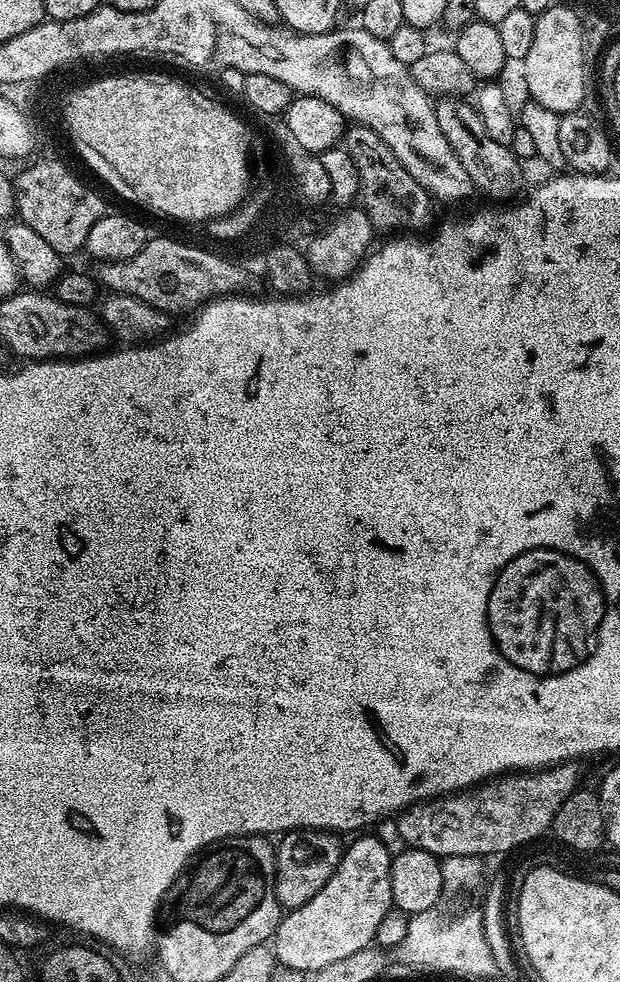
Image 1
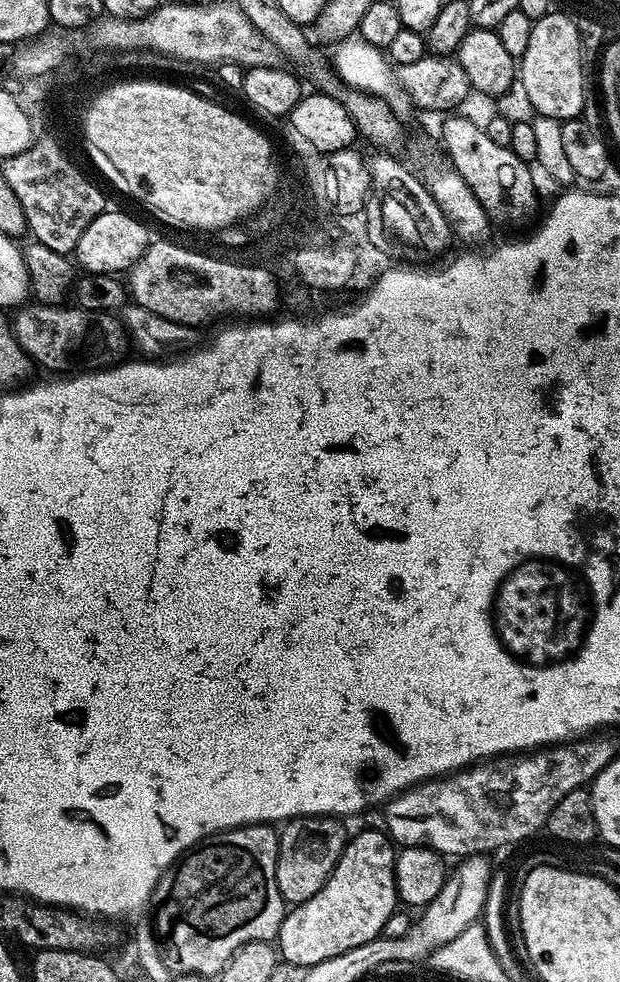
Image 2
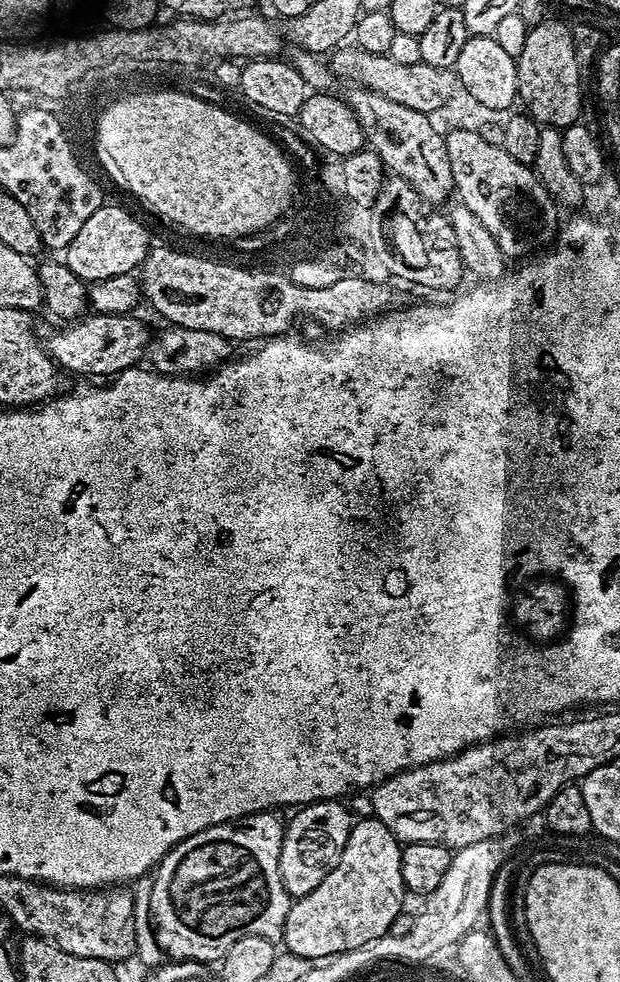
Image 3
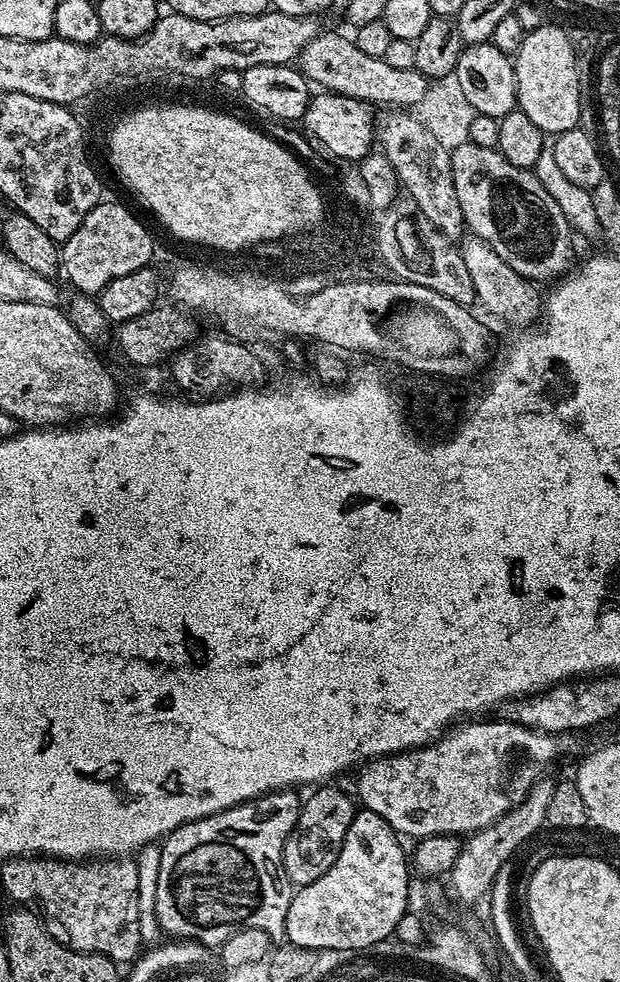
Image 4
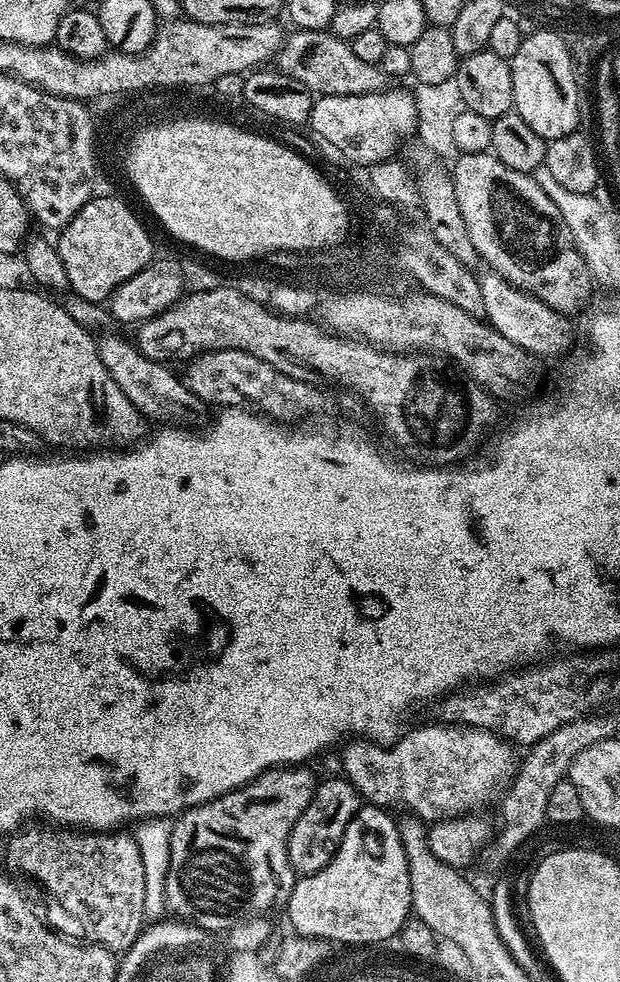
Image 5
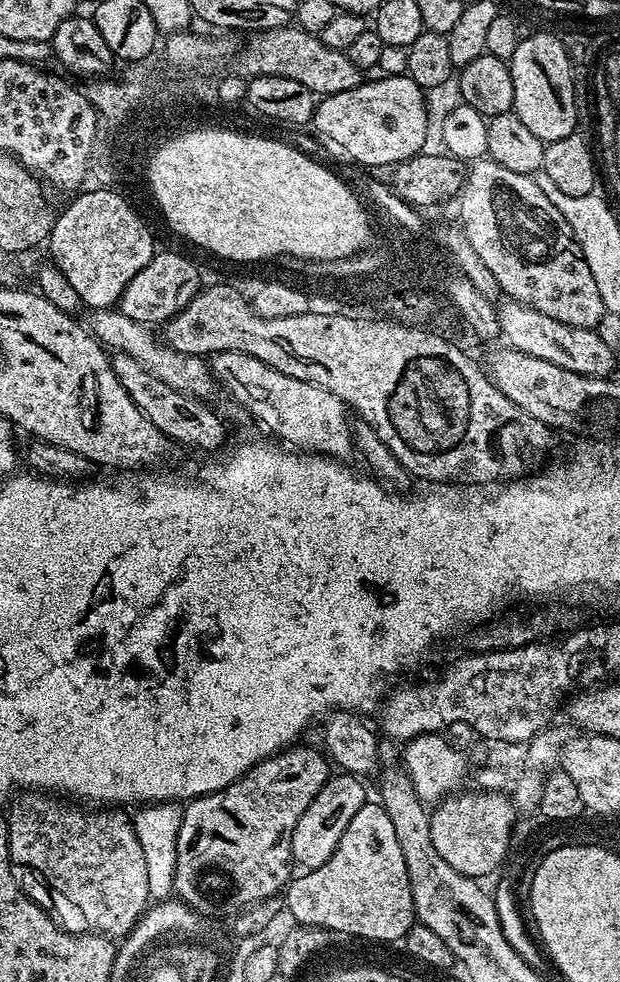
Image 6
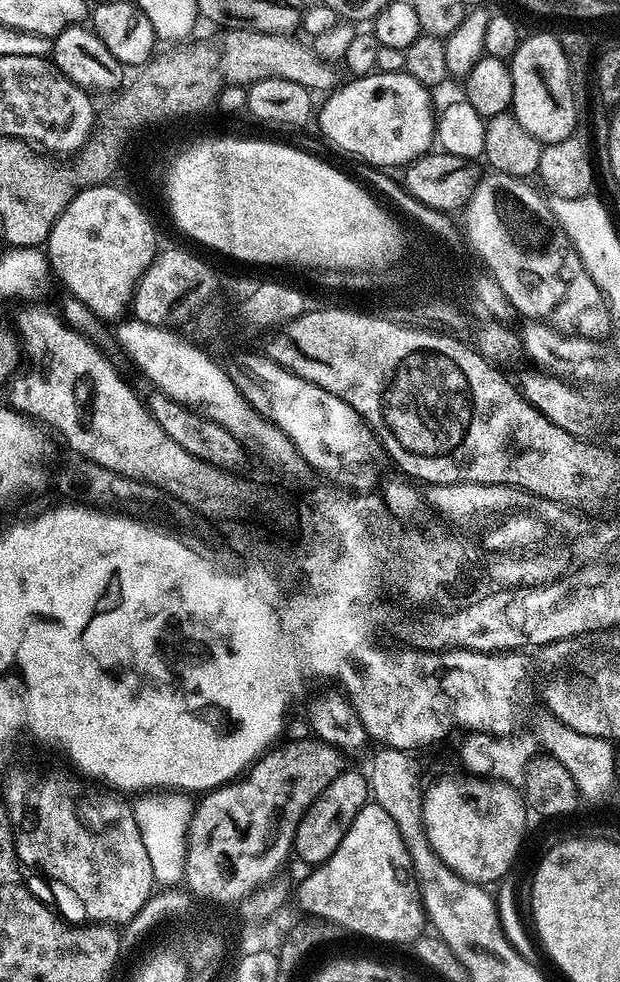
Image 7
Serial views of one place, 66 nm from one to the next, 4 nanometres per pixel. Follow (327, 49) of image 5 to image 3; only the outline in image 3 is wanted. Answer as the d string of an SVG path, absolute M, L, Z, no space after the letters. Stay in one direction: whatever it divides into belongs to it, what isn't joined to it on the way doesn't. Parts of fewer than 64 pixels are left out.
M341 46L331 53L330 58L333 77L340 79L341 76L349 80L349 85L374 90L390 98L390 102L402 102L402 106L410 106L410 110L436 114L439 108L446 107L448 103L451 105L452 95L458 92L456 73L451 68L426 66L422 63L402 66L388 55L370 54L355 46Z

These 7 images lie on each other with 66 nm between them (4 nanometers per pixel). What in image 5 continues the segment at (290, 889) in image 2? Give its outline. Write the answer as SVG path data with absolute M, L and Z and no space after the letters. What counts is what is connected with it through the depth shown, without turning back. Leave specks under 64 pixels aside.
M347 778L339 779L321 779L306 810L302 810L298 822L294 822L294 830L288 839L288 862L300 876L314 874L322 870L326 862L330 862L338 850L346 826L350 826L350 818L354 818L354 814L362 807L362 797L355 786Z

